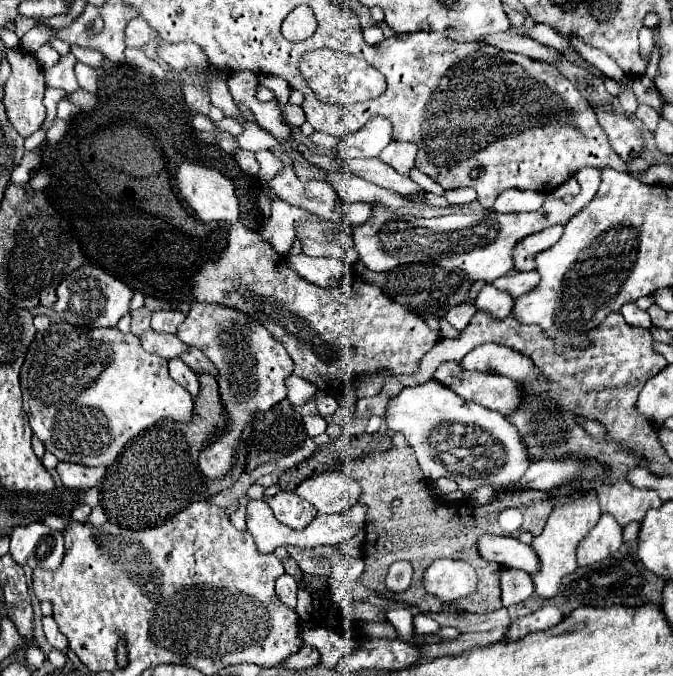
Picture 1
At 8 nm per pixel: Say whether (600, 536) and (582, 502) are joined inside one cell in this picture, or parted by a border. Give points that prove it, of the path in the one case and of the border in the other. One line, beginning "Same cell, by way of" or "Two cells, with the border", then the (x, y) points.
Two cells, with the border (578, 568), (576, 560), (578, 546), (581, 544), (581, 541), (588, 537), (591, 529), (595, 527), (602, 514)

